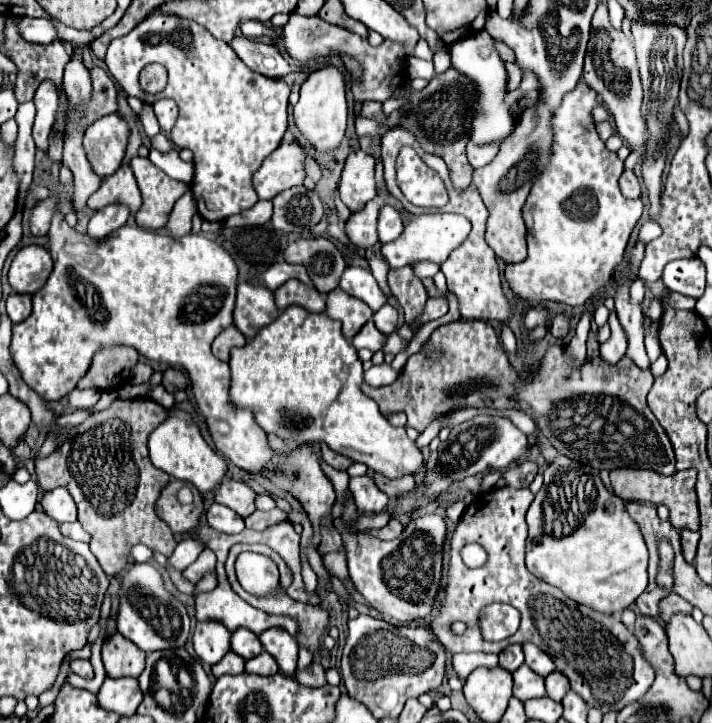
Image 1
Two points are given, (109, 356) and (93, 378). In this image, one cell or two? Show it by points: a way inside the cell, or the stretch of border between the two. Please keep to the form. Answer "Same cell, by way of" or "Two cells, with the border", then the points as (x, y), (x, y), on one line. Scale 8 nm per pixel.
Same cell, by way of (98, 367)

